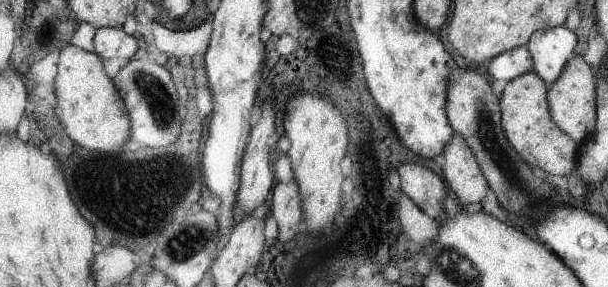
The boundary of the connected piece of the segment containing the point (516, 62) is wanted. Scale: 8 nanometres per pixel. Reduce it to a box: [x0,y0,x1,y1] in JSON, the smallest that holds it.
[487,46,533,81]

